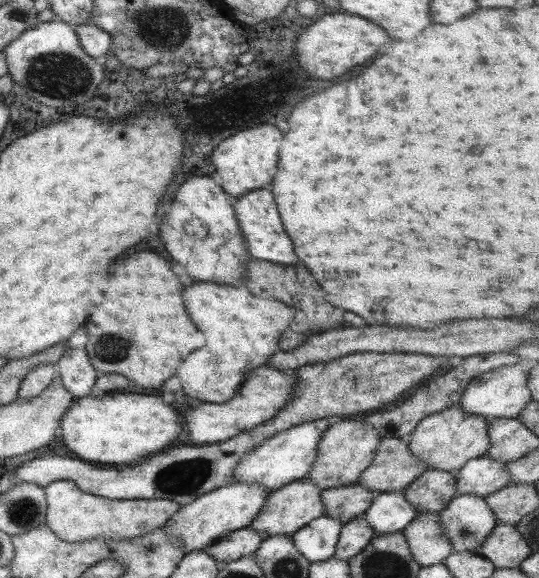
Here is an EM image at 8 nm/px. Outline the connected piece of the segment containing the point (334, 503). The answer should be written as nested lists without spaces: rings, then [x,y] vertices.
[[[355,483],[345,487],[321,490],[319,496],[323,502],[323,514],[343,525],[365,513],[367,507],[371,505],[372,499],[379,494],[377,491],[367,490]]]

